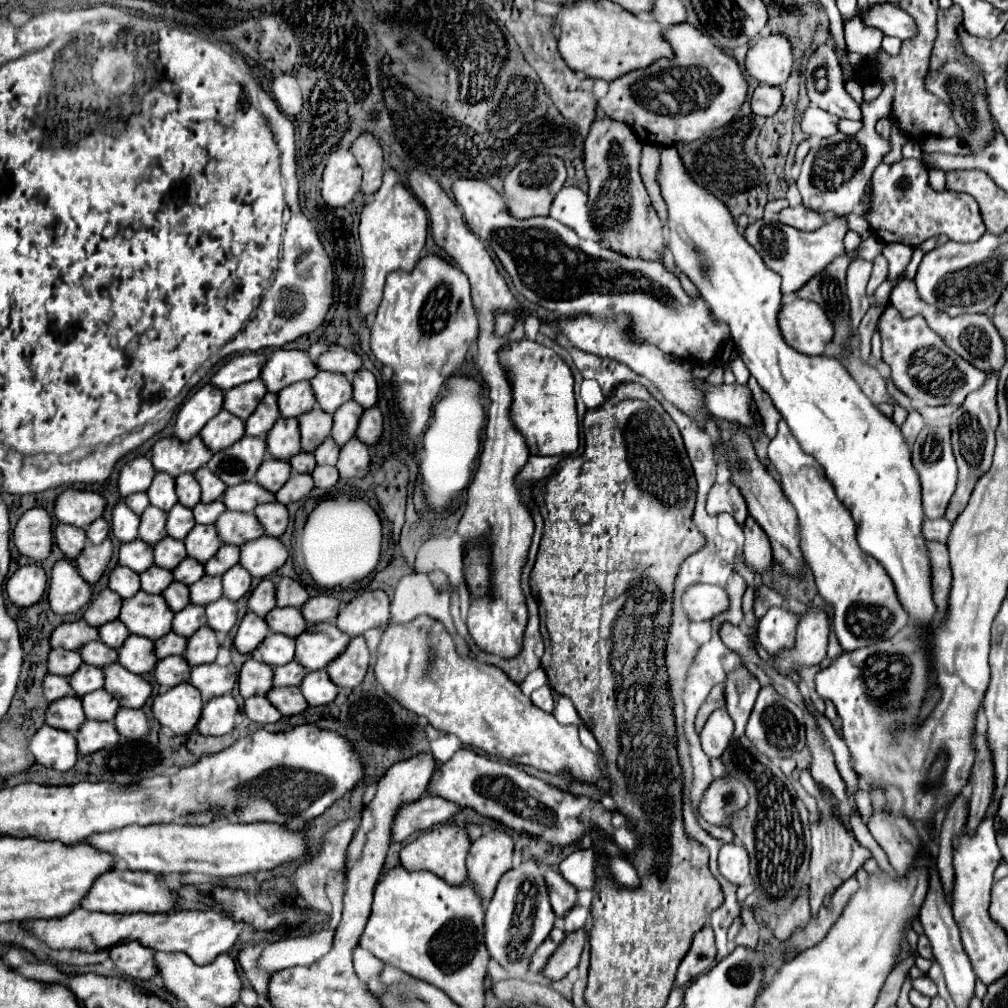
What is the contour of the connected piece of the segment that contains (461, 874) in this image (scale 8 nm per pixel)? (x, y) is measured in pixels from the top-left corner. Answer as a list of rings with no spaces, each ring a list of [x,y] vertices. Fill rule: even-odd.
[[[440,824],[424,834],[420,834],[414,842],[406,844],[400,850],[400,864],[408,872],[418,872],[418,870],[428,870],[448,882],[450,886],[462,884],[466,880],[466,854],[470,848],[470,840],[466,836],[466,828],[458,824]]]

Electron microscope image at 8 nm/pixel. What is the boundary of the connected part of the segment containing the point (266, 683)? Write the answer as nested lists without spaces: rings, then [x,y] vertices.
[[[248,658],[242,664],[242,670],[238,674],[238,686],[240,686],[242,698],[264,696],[264,692],[272,688],[272,666],[264,662],[254,662],[254,658]]]

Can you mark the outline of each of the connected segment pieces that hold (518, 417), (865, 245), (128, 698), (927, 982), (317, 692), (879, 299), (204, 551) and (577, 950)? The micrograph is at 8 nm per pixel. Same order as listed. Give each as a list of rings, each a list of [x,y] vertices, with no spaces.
[[[518,340],[504,344],[498,352],[504,374],[512,386],[510,420],[524,436],[532,456],[572,454],[578,448],[578,416],[574,402],[574,380],[570,368],[550,348],[538,342]]]
[[[874,234],[868,236],[858,248],[856,248],[856,258],[862,258],[862,260],[868,260],[872,262],[884,248],[884,242],[880,242],[880,238],[876,238]]]
[[[118,662],[102,668],[104,672],[104,690],[110,692],[120,706],[126,708],[142,708],[148,700],[152,686],[138,674],[128,672]]]
[[[912,978],[912,988],[926,994],[926,996],[936,996],[936,984],[930,978]]]
[[[316,670],[304,676],[300,684],[300,692],[304,694],[308,706],[322,706],[322,704],[330,704],[336,698],[338,686],[332,684],[326,670]]]
[[[884,282],[872,296],[872,302],[874,304],[880,304],[880,306],[888,306],[888,294],[890,294],[890,288],[892,288],[892,282]]]
[[[196,524],[188,536],[184,538],[184,546],[190,558],[200,560],[204,564],[204,560],[210,560],[212,554],[216,554],[216,548],[220,548],[220,538],[216,536],[214,526],[200,526]]]
[[[588,928],[566,934],[564,944],[560,944],[560,948],[556,950],[556,956],[552,956],[552,960],[548,960],[542,976],[550,978],[550,980],[564,978],[572,968],[578,966],[580,954],[582,954],[586,942],[588,942]]]

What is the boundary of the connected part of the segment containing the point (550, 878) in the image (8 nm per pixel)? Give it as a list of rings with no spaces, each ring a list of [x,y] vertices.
[[[550,868],[544,874],[544,880],[546,880],[552,910],[556,912],[556,916],[564,916],[568,912],[568,908],[572,908],[572,904],[578,902],[576,900],[576,888],[572,888],[572,884],[568,884],[564,880],[564,876],[560,876],[560,872],[554,868]]]

